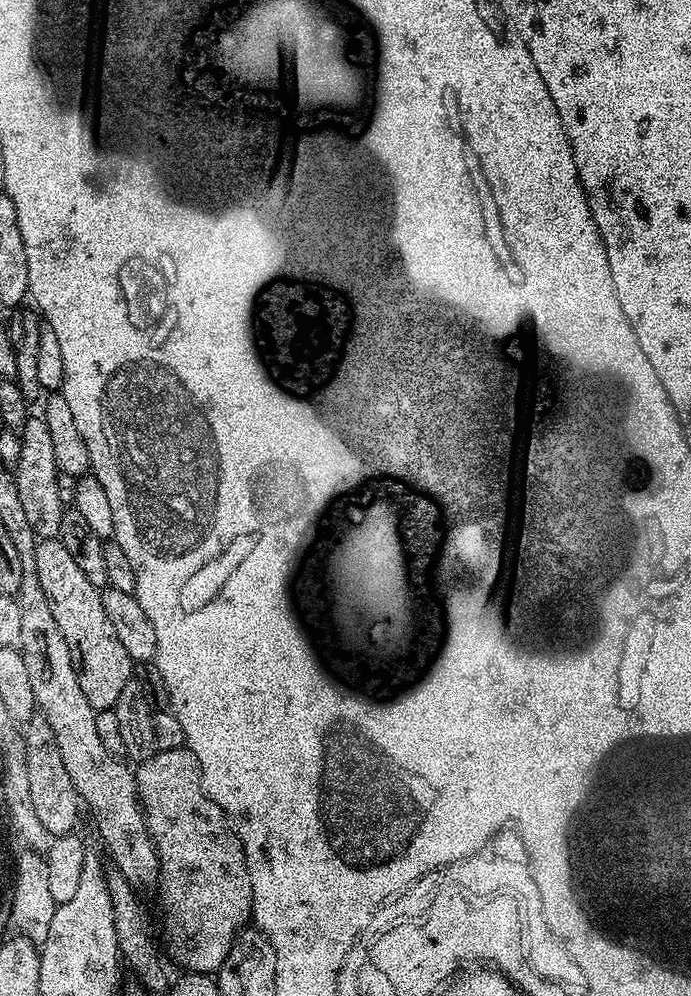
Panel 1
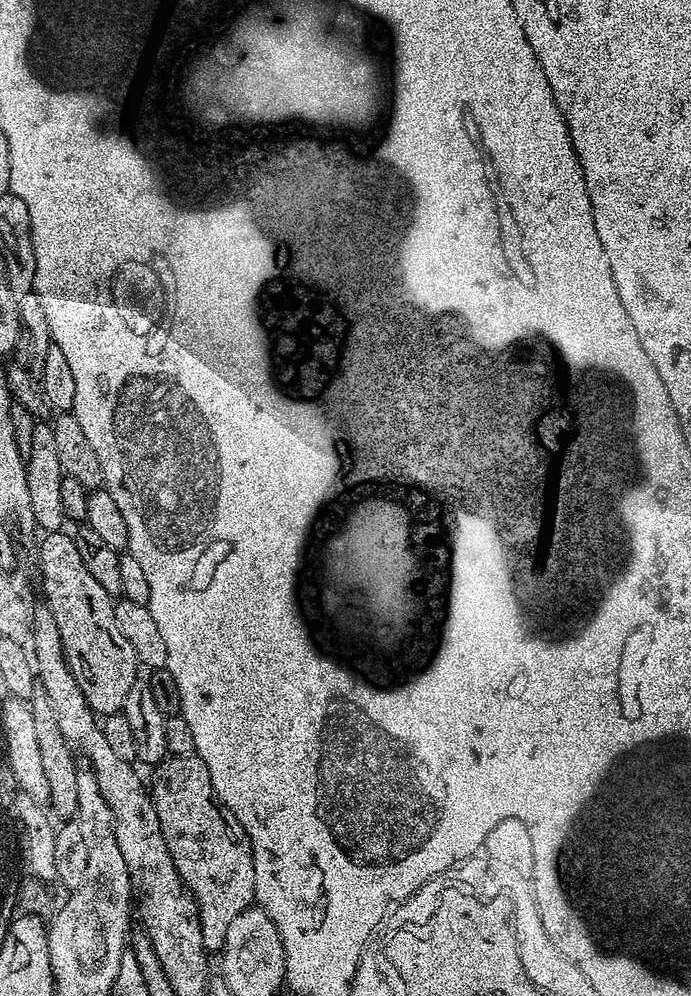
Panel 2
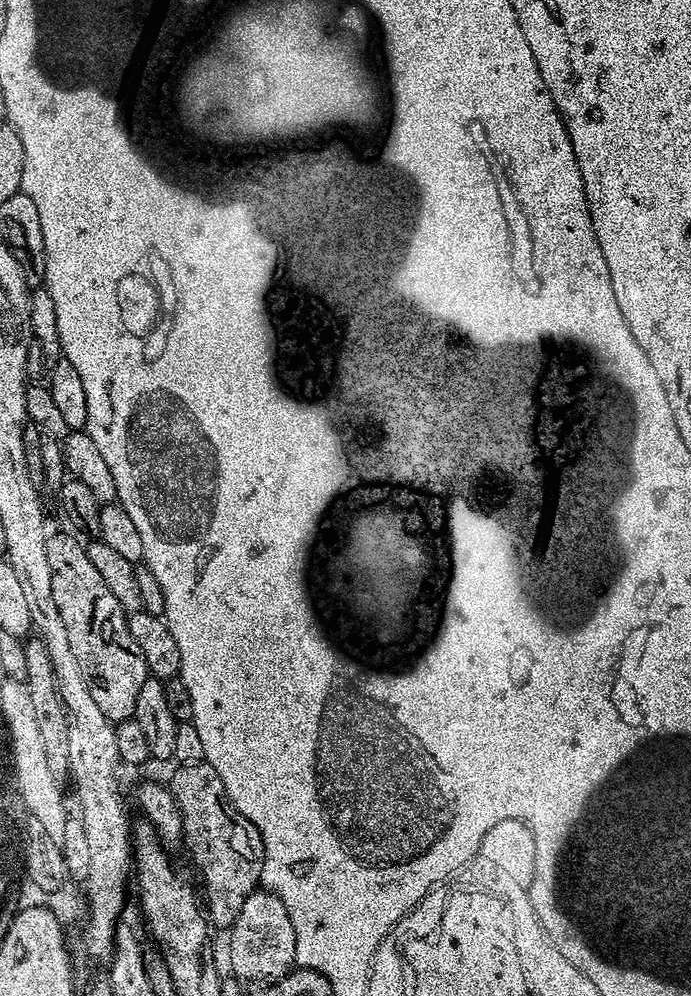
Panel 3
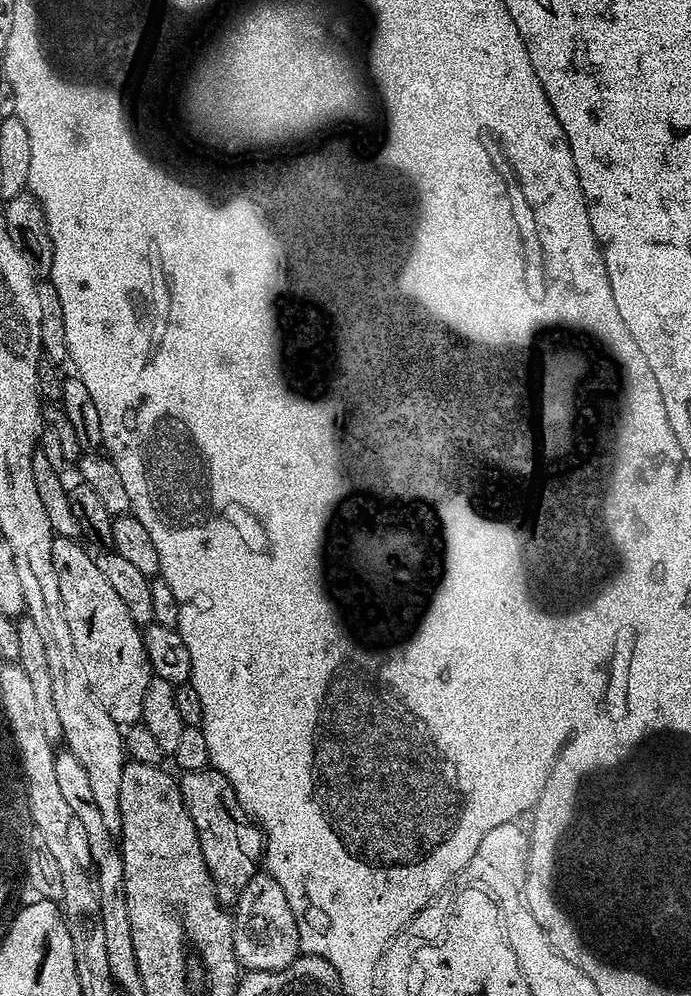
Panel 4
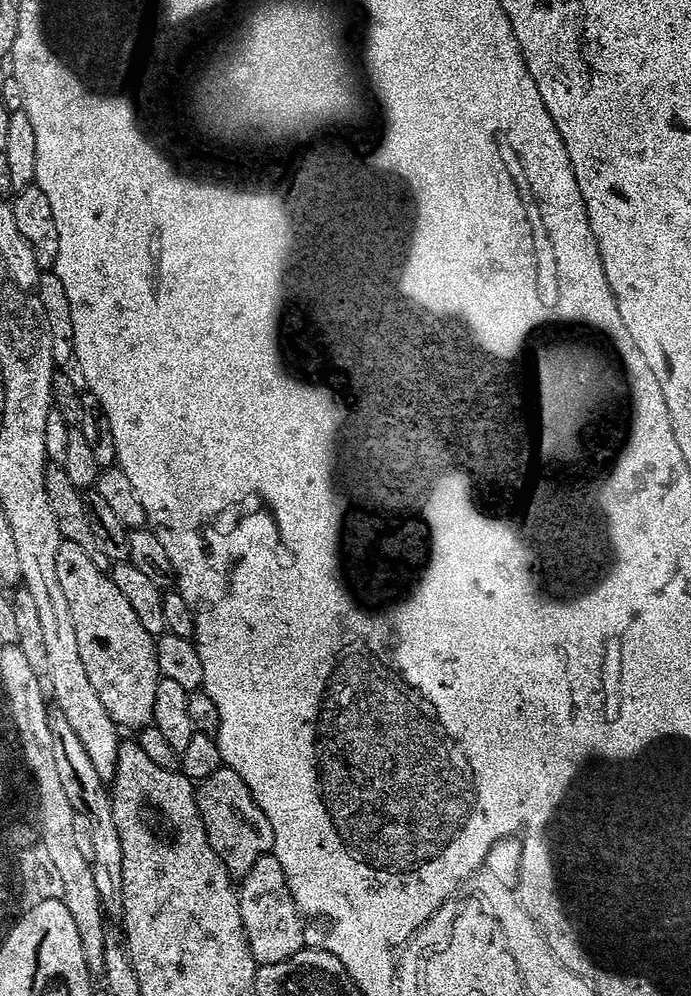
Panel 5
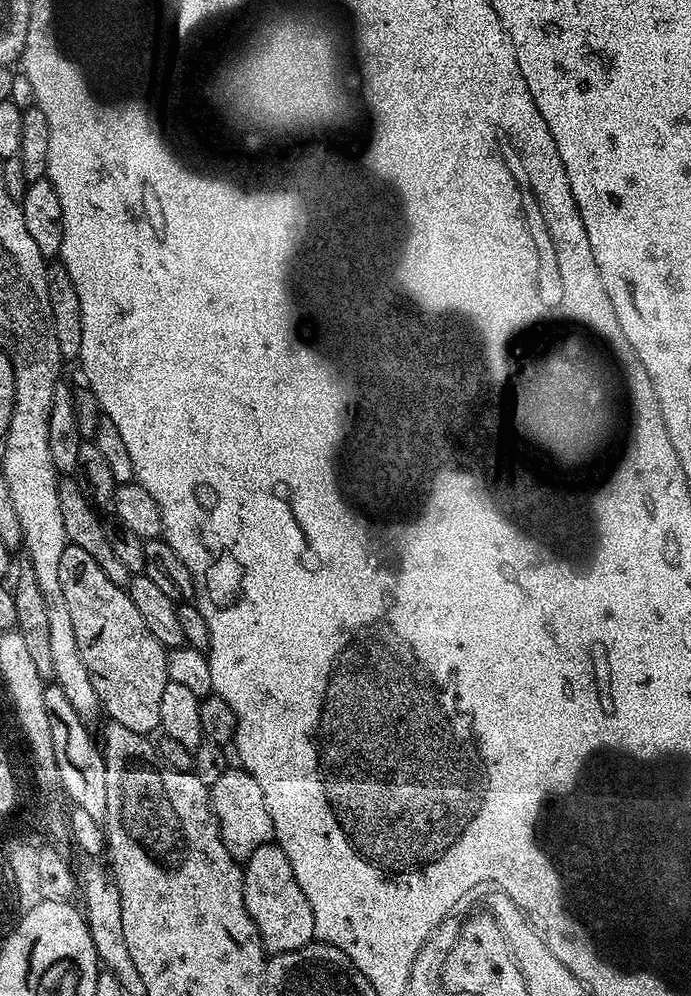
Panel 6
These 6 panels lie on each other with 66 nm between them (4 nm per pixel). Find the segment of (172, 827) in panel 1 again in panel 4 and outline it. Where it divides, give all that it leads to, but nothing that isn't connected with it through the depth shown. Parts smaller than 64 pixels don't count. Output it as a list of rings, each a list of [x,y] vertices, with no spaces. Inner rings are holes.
[[[209,766],[197,772],[185,772],[178,783],[186,810],[194,822],[206,866],[216,883],[216,896],[225,906],[235,905],[242,890],[246,890],[246,882],[261,871],[266,847],[264,833],[245,812],[230,782],[217,768]]]

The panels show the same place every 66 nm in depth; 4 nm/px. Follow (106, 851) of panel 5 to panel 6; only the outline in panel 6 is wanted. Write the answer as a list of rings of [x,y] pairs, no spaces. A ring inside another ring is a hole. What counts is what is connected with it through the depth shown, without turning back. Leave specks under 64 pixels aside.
[[[52,682],[44,689],[46,715],[50,717],[50,734],[54,741],[54,759],[58,762],[58,778],[63,793],[75,807],[86,810],[90,818],[103,821],[106,814],[106,762],[104,753],[92,741],[89,725],[80,717],[78,710],[70,706],[66,694]]]

